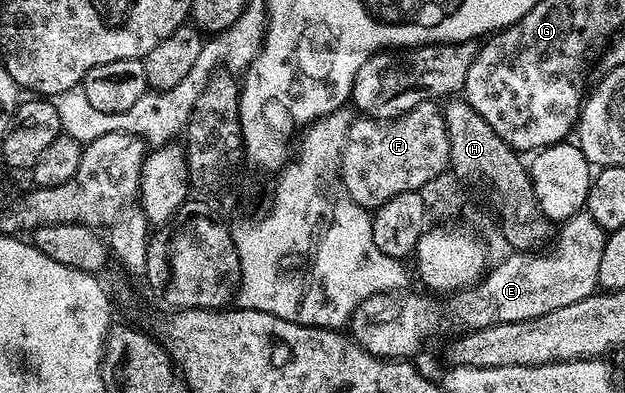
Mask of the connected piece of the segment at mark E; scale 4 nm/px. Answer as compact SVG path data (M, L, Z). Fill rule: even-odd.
M579 212L560 224L553 241L555 248L548 248L540 253L514 250L509 253L510 256L506 261L499 262L495 269L494 267L490 268L479 283L467 289L450 292L440 298L442 301L436 301L438 299L436 296L427 295L429 297L424 297L421 293L413 293L414 291L371 295L371 299L359 303L359 307L353 312L351 336L365 350L377 357L409 359L414 356L412 353L420 351L421 344L428 337L435 336L440 329L468 331L491 327L499 323L526 321L547 315L550 311L577 303L580 299L592 296L596 292L600 256L603 255L603 247L606 246L606 236L606 230L599 227L588 213Z

